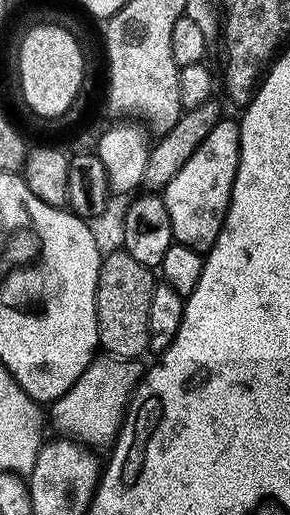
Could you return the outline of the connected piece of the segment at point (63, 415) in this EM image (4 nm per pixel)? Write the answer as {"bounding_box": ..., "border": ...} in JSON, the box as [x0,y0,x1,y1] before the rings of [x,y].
{"bounding_box":[48,357,144,449],"border":[[[96,357],[84,369],[84,373],[80,373],[80,377],[75,383],[68,388],[59,399],[54,400],[48,411],[48,419],[54,422],[55,432],[61,433],[63,436],[71,439],[77,439],[79,443],[85,443],[91,448],[98,449],[101,443],[109,444],[112,439],[112,431],[110,435],[110,419],[115,421],[121,420],[126,414],[126,409],[130,401],[131,395],[134,394],[135,387],[138,386],[143,374],[144,367],[141,362],[131,361],[128,359],[120,359],[113,357]]]}

